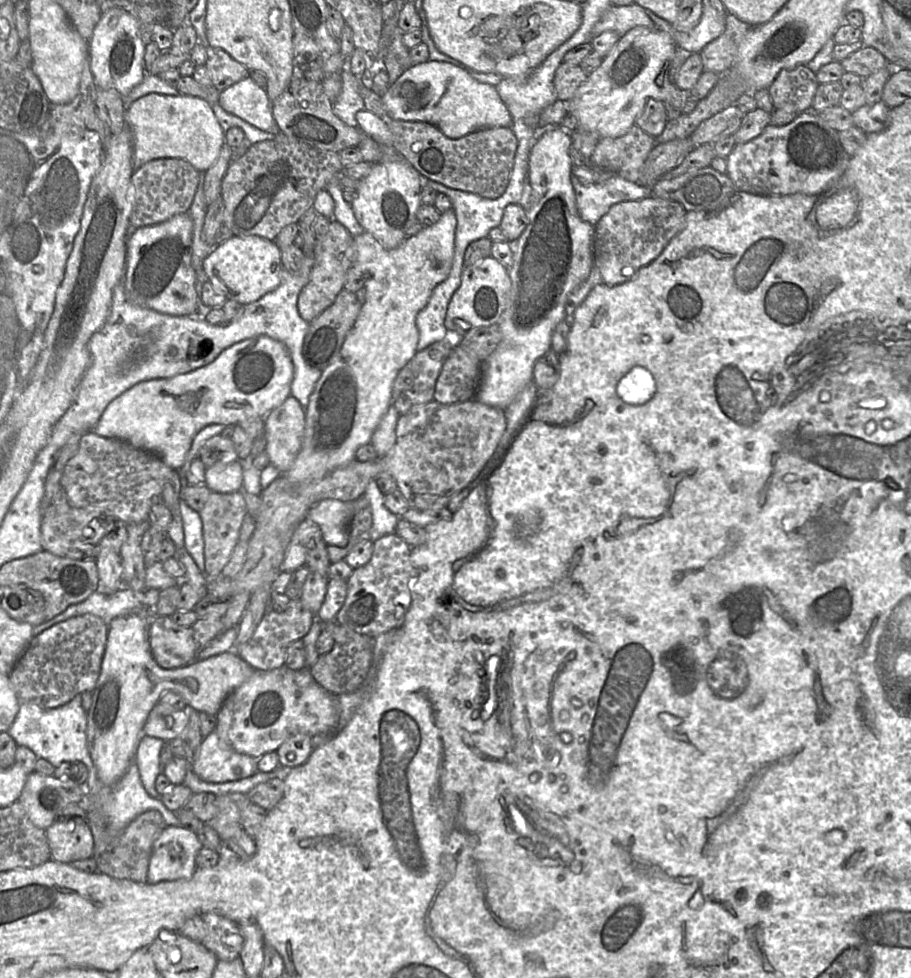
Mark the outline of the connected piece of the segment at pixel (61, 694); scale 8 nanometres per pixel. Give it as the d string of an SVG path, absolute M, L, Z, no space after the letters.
M85 614L59 622L34 636L10 673L11 685L20 701L54 709L68 703L77 694L92 692L100 675L107 634L108 626L101 618Z

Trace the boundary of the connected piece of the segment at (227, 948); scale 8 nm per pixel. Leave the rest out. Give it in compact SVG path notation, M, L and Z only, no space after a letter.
M214 912L204 913L202 917L206 925L206 936L201 943L218 960L232 961L239 957L243 946L239 924Z

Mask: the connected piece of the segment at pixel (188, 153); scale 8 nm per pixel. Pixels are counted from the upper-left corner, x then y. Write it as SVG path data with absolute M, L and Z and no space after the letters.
M185 94L145 95L126 108L125 123L132 133L132 163L135 170L154 159L181 158L199 172L206 172L225 145L225 132L214 115L212 106L204 99Z

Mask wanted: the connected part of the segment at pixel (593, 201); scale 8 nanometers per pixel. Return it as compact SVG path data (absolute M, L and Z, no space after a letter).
M617 174L590 184L583 184L577 177L571 175L571 181L580 217L593 226L613 205L652 196L651 187L628 181Z

